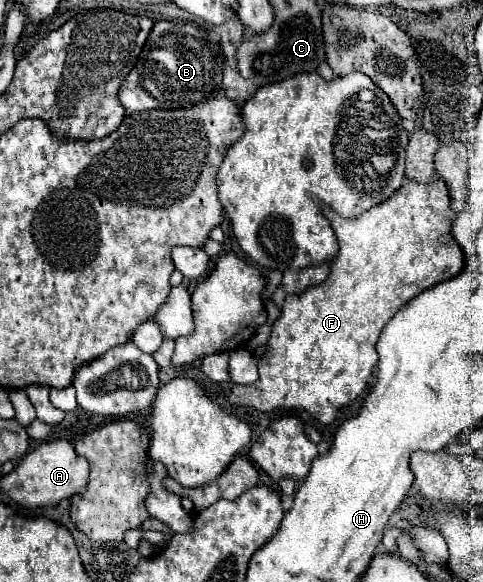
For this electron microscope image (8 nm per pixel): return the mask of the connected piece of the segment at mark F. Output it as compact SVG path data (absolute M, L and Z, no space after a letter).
M436 177L428 183L404 181L386 203L372 207L362 217L346 219L334 213L330 207L322 207L322 213L336 231L340 247L338 255L330 261L330 273L326 281L318 283L316 287L286 295L282 315L272 325L268 343L254 352L260 373L258 383L236 385L236 389L232 389L228 395L228 401L260 411L272 411L278 407L306 409L320 423L330 423L338 407L354 401L368 387L368 377L378 365L376 341L384 325L418 293L456 277L464 269L464 253L450 233L456 213L450 209L448 193L446 181Z

